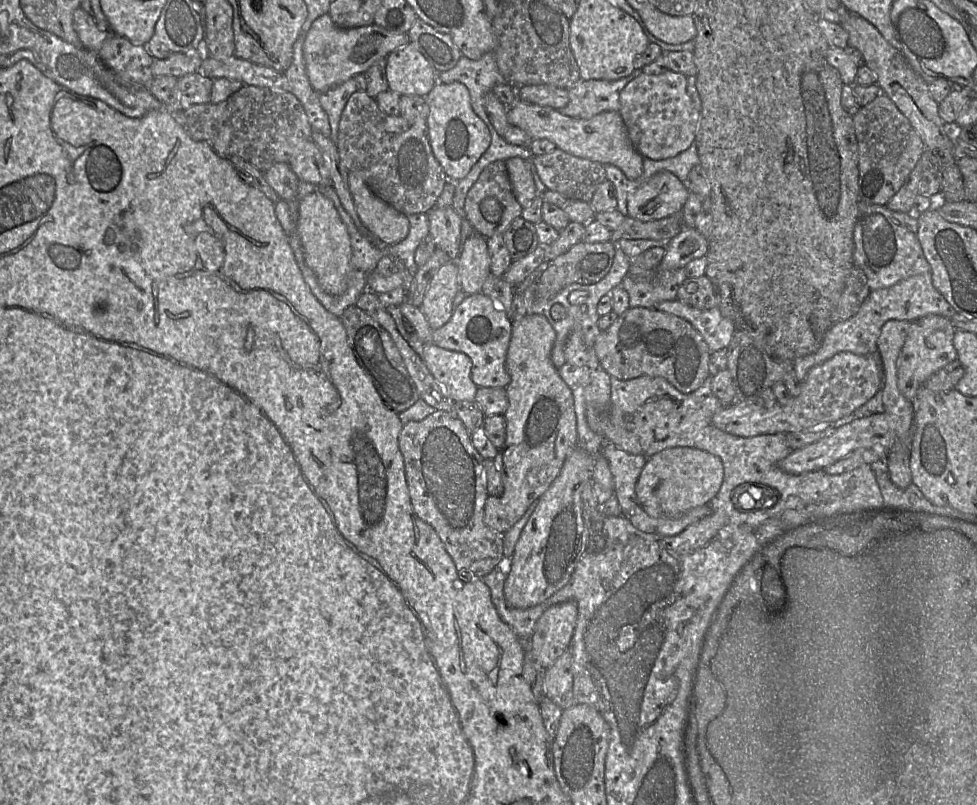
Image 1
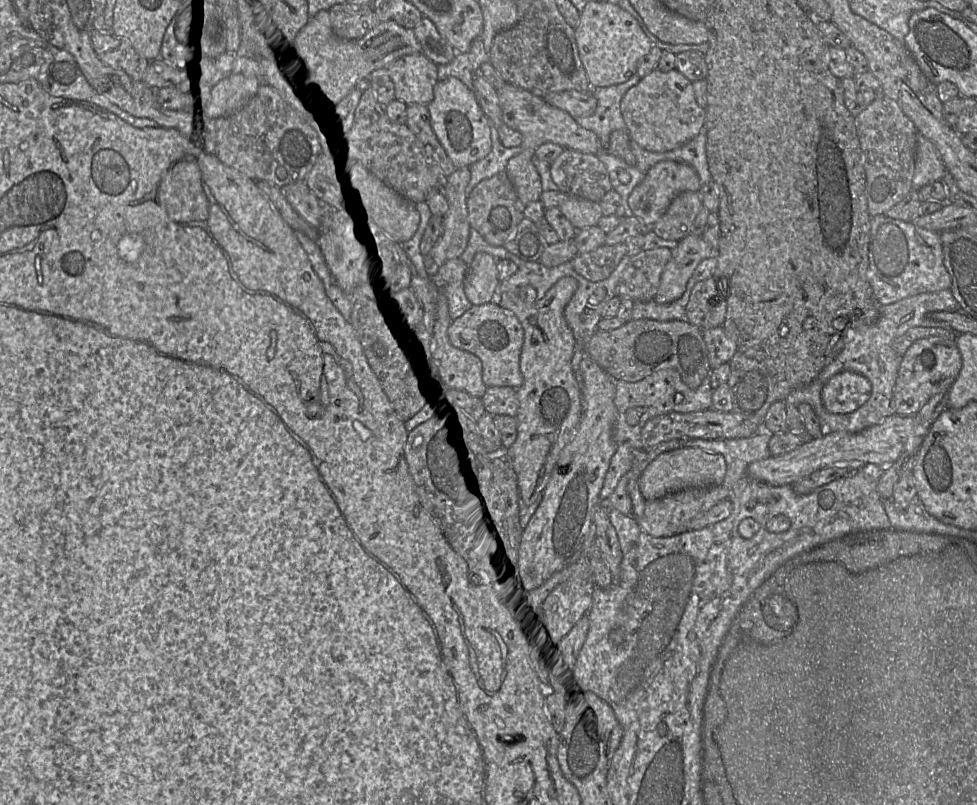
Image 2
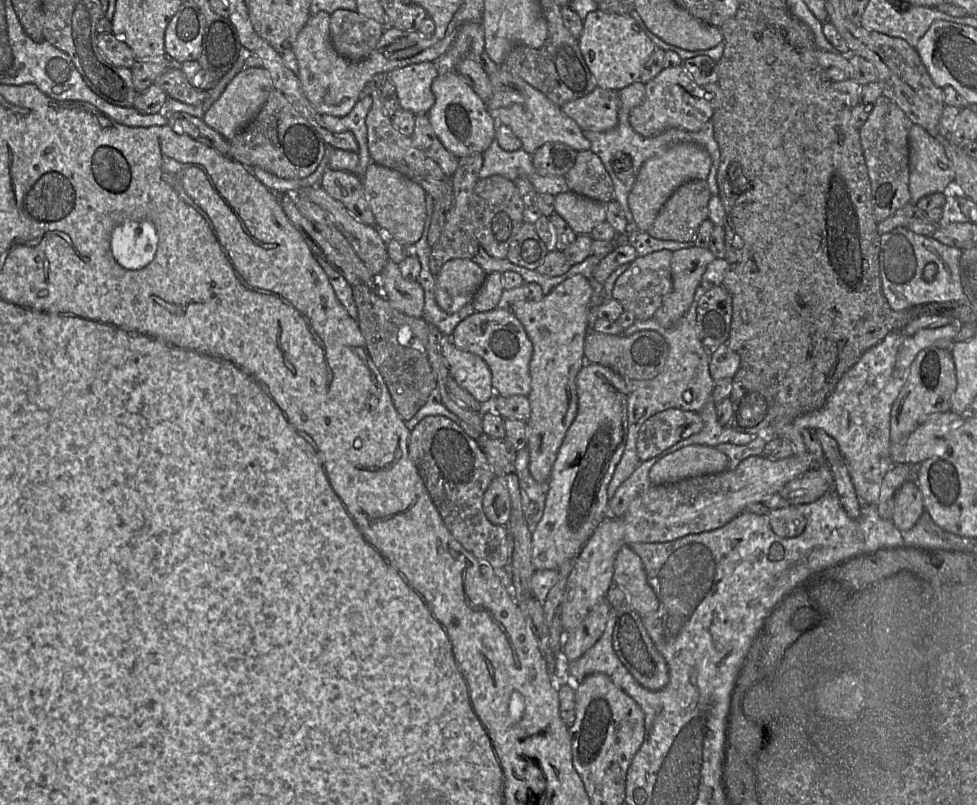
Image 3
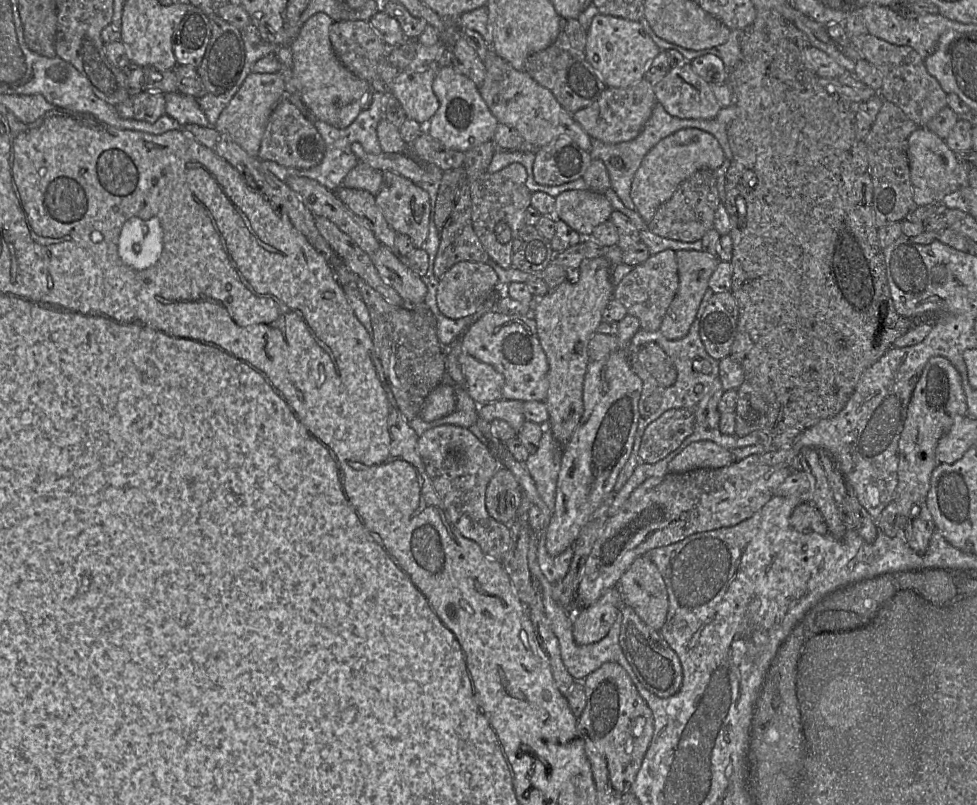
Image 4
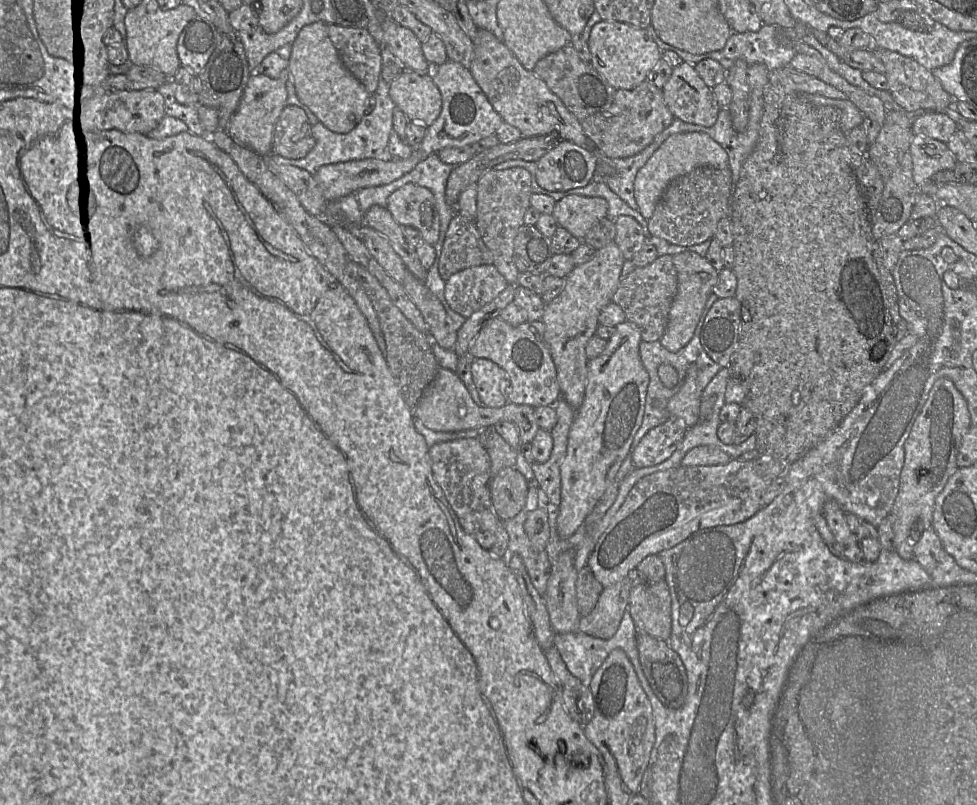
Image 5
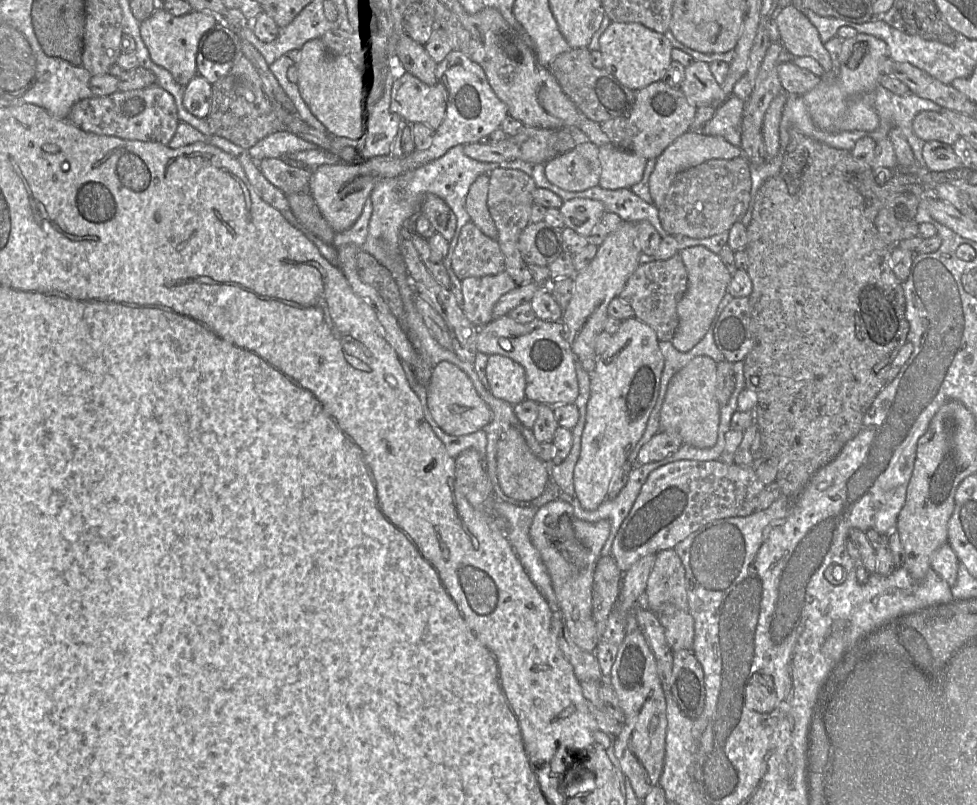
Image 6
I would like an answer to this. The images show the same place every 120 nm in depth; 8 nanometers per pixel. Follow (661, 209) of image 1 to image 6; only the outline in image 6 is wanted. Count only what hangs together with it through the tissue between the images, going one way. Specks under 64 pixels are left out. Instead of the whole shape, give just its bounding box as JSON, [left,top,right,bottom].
[649,131,742,208]

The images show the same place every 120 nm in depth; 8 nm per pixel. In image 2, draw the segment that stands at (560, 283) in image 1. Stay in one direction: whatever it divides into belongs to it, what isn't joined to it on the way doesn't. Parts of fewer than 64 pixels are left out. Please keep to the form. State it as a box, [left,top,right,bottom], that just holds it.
[570,243,626,283]

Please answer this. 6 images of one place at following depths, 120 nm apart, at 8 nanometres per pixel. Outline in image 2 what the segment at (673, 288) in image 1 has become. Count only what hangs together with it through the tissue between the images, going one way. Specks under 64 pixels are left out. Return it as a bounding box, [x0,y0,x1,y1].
[632,279,697,322]

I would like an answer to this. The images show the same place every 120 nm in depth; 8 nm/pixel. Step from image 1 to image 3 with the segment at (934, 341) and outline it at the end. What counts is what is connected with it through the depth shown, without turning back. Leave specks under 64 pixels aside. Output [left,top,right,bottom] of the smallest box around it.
[890,346,957,444]

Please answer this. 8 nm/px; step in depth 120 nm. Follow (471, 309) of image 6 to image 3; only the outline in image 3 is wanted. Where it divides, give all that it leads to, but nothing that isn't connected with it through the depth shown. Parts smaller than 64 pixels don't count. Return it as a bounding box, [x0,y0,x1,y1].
[435,259,486,314]

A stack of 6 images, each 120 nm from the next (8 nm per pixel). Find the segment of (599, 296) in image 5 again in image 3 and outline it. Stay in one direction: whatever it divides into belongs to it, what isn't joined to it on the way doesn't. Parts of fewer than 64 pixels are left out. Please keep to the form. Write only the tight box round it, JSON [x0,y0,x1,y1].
[512,274,592,483]

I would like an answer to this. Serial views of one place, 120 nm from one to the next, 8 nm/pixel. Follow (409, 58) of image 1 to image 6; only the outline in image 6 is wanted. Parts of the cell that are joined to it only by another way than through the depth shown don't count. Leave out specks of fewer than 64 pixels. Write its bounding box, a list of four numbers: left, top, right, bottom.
[394,71,448,131]

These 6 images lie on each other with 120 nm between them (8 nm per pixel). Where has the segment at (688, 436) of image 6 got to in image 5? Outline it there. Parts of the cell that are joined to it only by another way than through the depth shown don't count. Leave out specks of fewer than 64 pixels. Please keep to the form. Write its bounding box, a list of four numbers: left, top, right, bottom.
[668,364,703,428]

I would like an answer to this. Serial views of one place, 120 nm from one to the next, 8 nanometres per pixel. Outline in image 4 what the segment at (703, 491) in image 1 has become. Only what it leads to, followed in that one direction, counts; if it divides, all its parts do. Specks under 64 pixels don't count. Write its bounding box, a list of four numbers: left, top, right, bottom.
[668,441,733,474]

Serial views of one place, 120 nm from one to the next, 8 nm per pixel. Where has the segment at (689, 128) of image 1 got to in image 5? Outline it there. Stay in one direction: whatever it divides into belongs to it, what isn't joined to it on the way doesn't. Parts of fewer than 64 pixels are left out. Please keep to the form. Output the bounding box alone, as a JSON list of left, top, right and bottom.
[661,61,720,127]

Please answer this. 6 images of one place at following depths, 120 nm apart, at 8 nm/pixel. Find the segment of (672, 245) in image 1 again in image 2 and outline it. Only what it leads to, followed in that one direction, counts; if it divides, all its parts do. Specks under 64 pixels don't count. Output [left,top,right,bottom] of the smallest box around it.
[654,235,713,304]

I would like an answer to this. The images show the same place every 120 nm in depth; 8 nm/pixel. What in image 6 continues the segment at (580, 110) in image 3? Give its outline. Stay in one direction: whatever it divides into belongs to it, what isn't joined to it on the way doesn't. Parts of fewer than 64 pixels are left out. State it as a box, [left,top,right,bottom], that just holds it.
[600,81,697,159]

